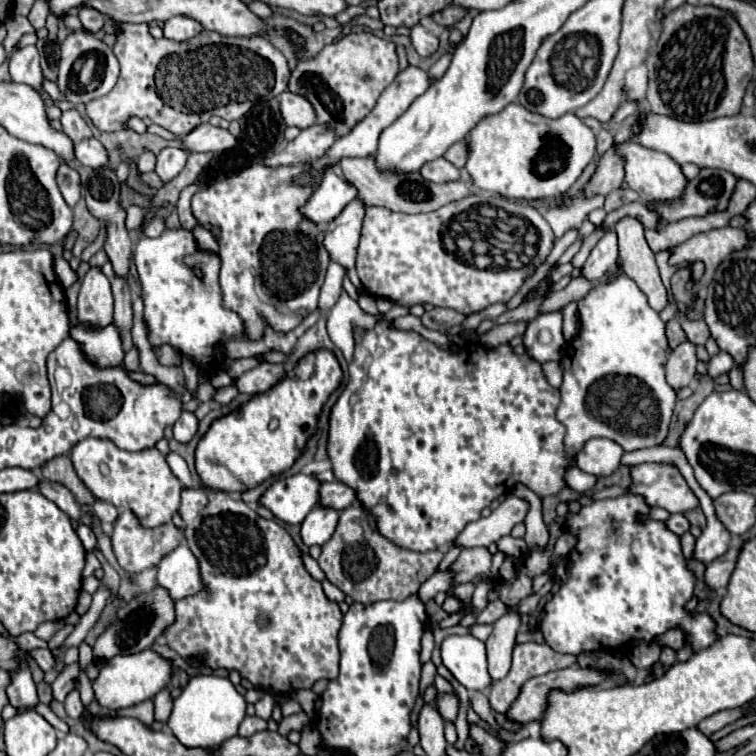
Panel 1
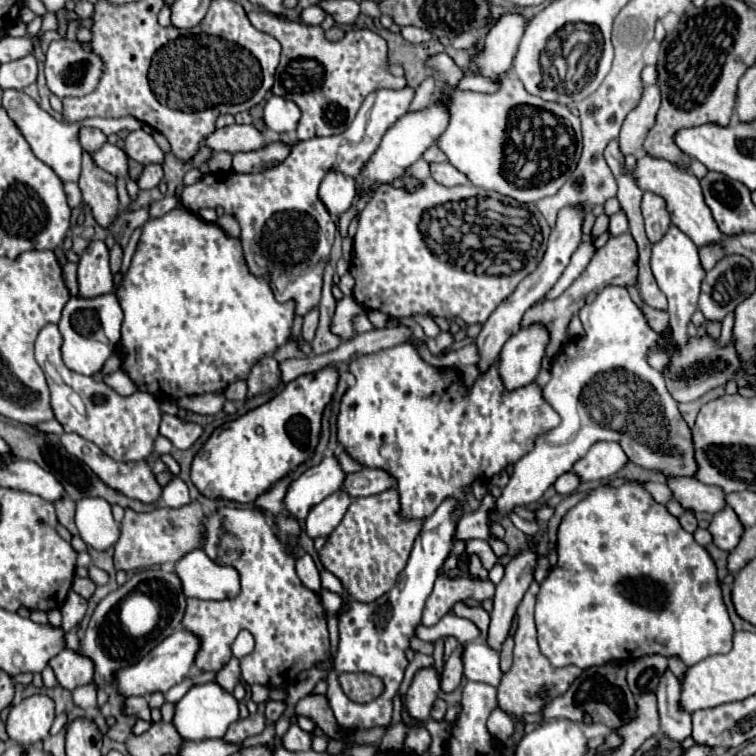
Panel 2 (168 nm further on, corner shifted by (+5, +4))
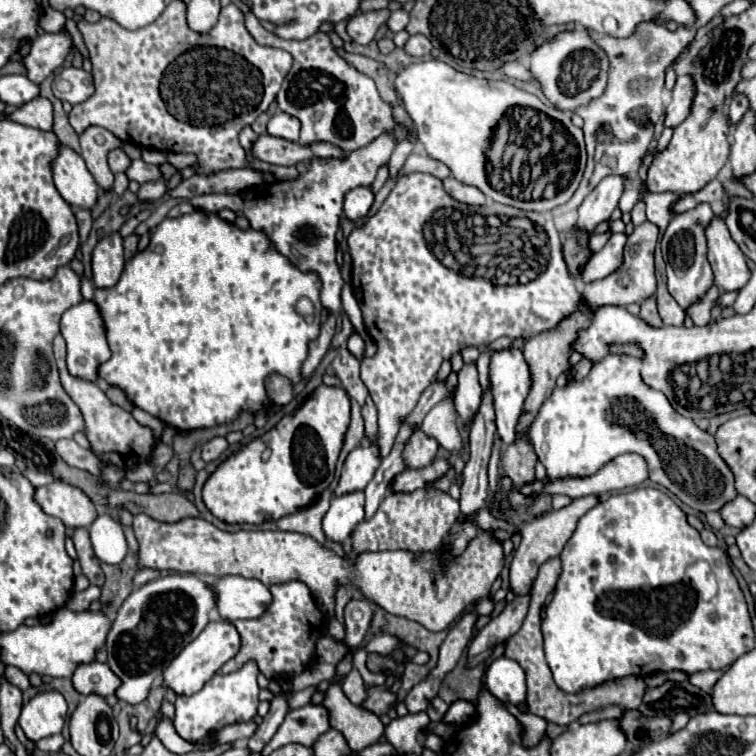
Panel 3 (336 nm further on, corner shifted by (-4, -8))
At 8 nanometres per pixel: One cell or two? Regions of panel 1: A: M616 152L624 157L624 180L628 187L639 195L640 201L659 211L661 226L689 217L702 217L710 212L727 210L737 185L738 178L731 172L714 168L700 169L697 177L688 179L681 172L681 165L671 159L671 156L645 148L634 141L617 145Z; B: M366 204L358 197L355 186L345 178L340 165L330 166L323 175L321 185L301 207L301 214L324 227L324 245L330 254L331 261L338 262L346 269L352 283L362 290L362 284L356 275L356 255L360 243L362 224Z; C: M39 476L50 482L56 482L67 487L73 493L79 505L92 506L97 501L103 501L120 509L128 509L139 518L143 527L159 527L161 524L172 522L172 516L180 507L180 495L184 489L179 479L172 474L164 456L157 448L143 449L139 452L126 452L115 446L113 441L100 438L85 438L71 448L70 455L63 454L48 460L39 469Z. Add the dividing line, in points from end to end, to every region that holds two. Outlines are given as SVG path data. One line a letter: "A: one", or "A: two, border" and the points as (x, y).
A: two, border (688, 179), (682, 195), (677, 199), (665, 203), (648, 203)
B: two, border (357, 197), (340, 212), (324, 227)
C: two, border (70, 455), (70, 460), (76, 474), (98, 500)

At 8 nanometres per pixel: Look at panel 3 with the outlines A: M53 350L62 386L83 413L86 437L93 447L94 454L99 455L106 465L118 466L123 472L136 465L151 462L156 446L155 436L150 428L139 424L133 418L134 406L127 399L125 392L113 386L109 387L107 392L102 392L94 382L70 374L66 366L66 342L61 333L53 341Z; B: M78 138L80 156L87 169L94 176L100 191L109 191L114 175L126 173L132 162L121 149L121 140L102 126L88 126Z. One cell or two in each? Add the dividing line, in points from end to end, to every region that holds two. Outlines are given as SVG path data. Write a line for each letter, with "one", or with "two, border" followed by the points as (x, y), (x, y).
A: two, border (104, 392), (112, 403), (131, 413)
B: two, border (120, 147), (115, 147), (107, 155), (107, 163), (113, 175)

